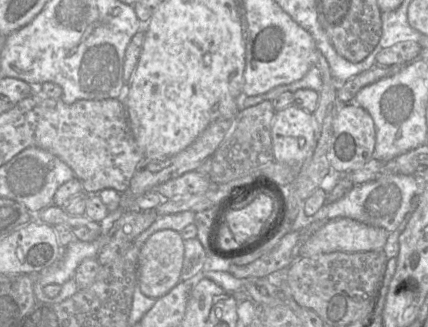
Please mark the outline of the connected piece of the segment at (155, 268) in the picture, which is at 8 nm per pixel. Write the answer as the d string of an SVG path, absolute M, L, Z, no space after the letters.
M163 229L152 234L140 250L137 284L141 292L154 299L167 294L180 282L184 261L184 240L179 232Z

